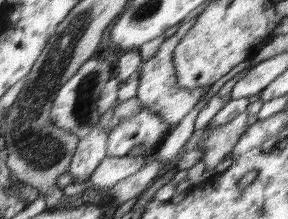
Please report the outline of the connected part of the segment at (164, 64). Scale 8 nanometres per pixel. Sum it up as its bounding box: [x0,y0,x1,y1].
[138,18,210,128]

